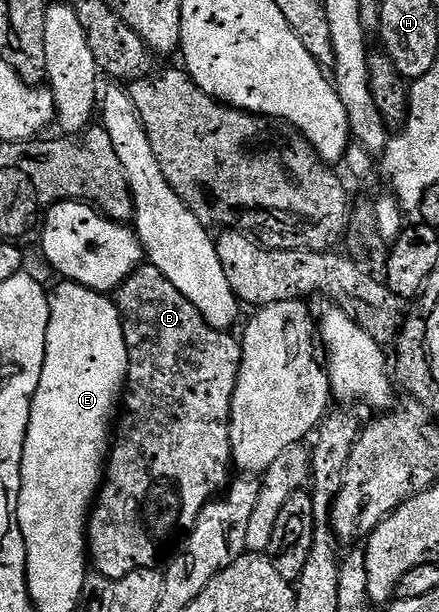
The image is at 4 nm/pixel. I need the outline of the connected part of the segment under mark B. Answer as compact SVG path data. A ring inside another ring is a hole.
M141 263L116 289L116 303L122 319L124 342L128 346L126 387L120 401L120 415L116 420L112 447L104 464L102 486L98 489L97 499L95 499L88 517L88 556L92 561L93 571L97 575L107 576L109 580L124 578L128 574L140 571L141 568L157 569L167 559L171 549L193 528L202 507L209 504L227 487L232 476L230 454L232 394L238 385L238 375L242 365L242 345L239 337L221 328L210 328L208 322L204 322L200 310L196 310L196 306L192 306L192 302L188 302L188 298L184 298L184 294L180 294L180 290L176 290L176 286L172 286L172 282L168 282L168 278L164 278L164 274L160 274L160 270L155 264Z

